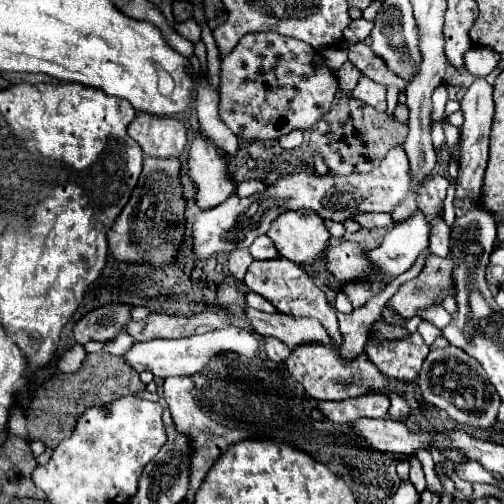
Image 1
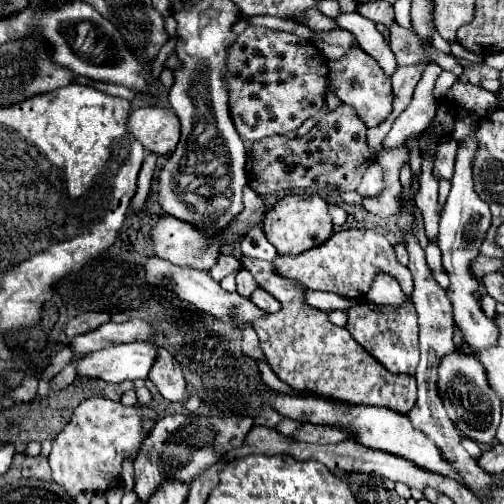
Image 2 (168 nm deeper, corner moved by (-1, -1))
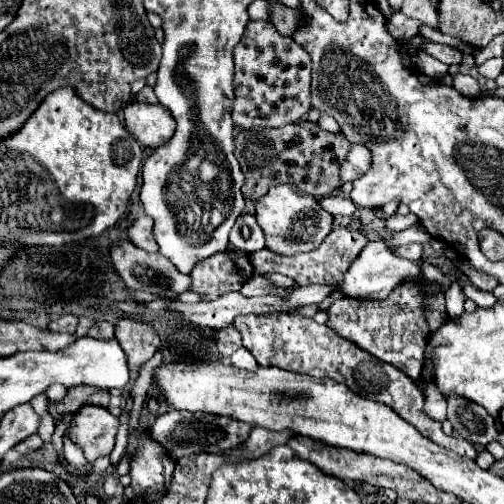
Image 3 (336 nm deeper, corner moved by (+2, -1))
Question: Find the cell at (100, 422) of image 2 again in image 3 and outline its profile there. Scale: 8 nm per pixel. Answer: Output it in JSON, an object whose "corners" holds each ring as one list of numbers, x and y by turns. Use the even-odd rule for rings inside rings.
{"corners":[[83,406,69,426,69,436,77,442,89,462,111,454,119,418,101,406]]}

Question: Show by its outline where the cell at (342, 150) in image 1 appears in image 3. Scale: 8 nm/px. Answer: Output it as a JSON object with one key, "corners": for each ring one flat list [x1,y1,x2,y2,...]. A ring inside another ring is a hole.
{"corners":[[301,120,295,124,287,124,285,128,249,128,239,130,235,134,235,156,245,174,243,196,257,200,269,186,277,184,293,184,297,190,305,194,313,194,317,198,337,194,341,188,339,166,349,152,349,140,343,134,331,134,321,130,317,124]]}

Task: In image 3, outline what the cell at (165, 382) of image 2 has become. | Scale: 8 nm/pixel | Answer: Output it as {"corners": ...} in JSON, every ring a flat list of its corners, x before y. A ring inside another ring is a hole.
{"corners":[[119,318,119,322,115,324,115,340,123,348,129,364,129,374,135,380,143,362,147,362,159,348,159,336,147,322]]}

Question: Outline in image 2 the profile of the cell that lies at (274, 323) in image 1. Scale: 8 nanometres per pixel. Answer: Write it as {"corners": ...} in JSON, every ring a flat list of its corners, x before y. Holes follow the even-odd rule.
{"corners":[[150,258,146,262,146,280,150,284,156,284,156,286,166,286,170,288,178,298,194,304,198,310,206,312,206,314,212,314,216,316,218,320,226,322,226,324,232,324,236,328,246,328,246,326,252,326,252,322,256,318,262,318,266,316,264,310,260,310,258,306,254,306,250,302,250,298,244,298,240,296,238,292,228,292,224,290,218,282,212,280,212,276,208,272,200,272,200,270,194,270,194,268,180,268,180,266,174,266,162,258]]}

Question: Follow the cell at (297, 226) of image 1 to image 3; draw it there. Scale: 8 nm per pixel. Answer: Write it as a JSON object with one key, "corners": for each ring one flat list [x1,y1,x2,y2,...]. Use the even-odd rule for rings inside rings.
{"corners":[[289,184,271,186,265,196,255,202,255,218,265,232,267,248,279,254,297,254,317,248,333,230,333,216,319,204,315,196,301,194]]}

